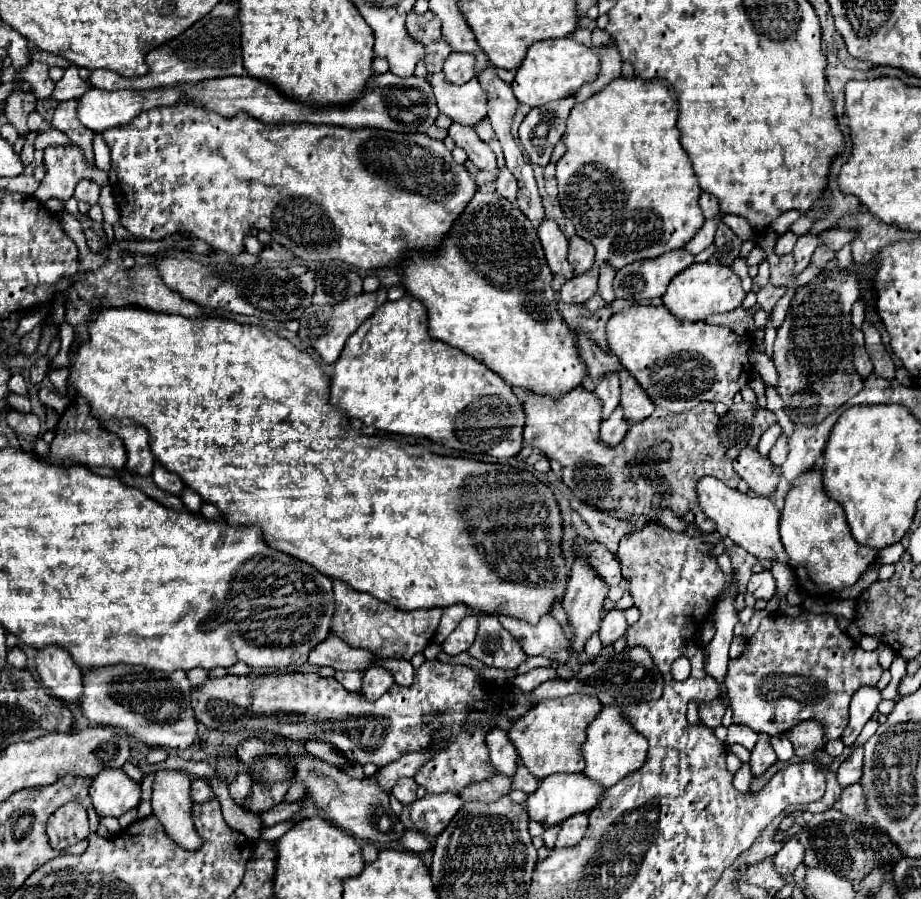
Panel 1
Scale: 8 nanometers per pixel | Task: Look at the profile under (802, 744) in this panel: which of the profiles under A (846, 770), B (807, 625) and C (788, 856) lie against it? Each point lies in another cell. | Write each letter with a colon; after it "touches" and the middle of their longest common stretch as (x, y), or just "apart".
A: apart
B: touches (819, 723)
C: apart

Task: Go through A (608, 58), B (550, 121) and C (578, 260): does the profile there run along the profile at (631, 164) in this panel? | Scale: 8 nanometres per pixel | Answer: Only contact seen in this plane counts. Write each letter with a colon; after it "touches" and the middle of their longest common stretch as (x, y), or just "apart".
A: touches (598, 91)
B: touches (566, 121)
C: touches (594, 253)

